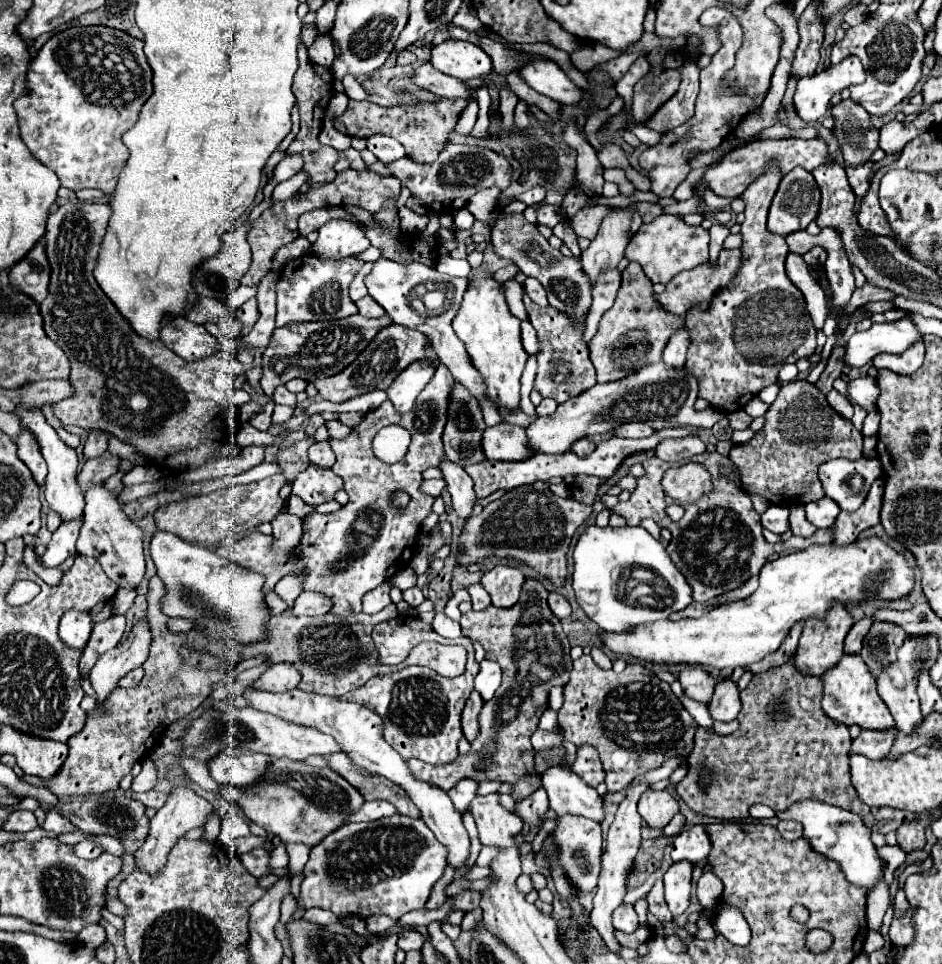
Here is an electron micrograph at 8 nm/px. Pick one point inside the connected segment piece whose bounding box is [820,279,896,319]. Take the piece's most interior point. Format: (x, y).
(862, 295)

